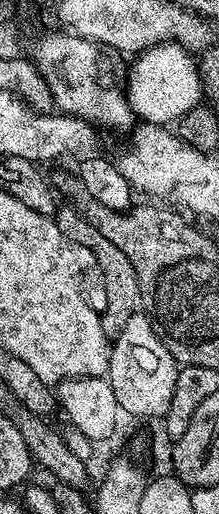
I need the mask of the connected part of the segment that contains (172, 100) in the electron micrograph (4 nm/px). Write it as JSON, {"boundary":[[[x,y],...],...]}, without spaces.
{"boundary":[[[169,41],[136,54],[134,61],[137,62],[129,73],[127,96],[134,114],[144,122],[165,127],[180,122],[184,113],[202,104],[201,70],[198,58],[190,50]]]}

